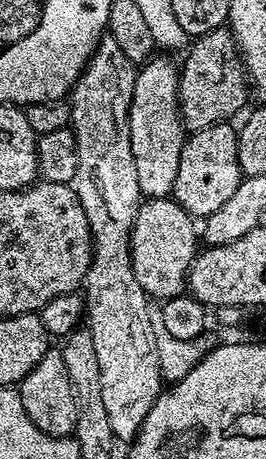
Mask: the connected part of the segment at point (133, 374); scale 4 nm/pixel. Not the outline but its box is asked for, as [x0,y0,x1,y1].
[69,34,165,442]

